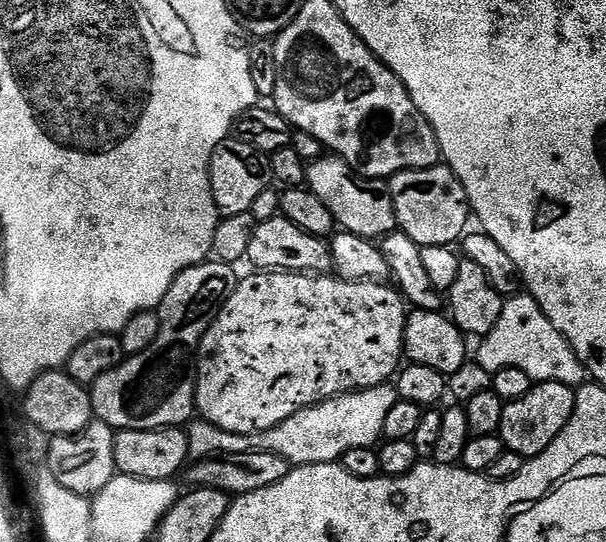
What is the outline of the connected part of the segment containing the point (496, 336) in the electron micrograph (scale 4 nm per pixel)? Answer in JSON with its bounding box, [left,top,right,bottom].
[474,291,585,387]

